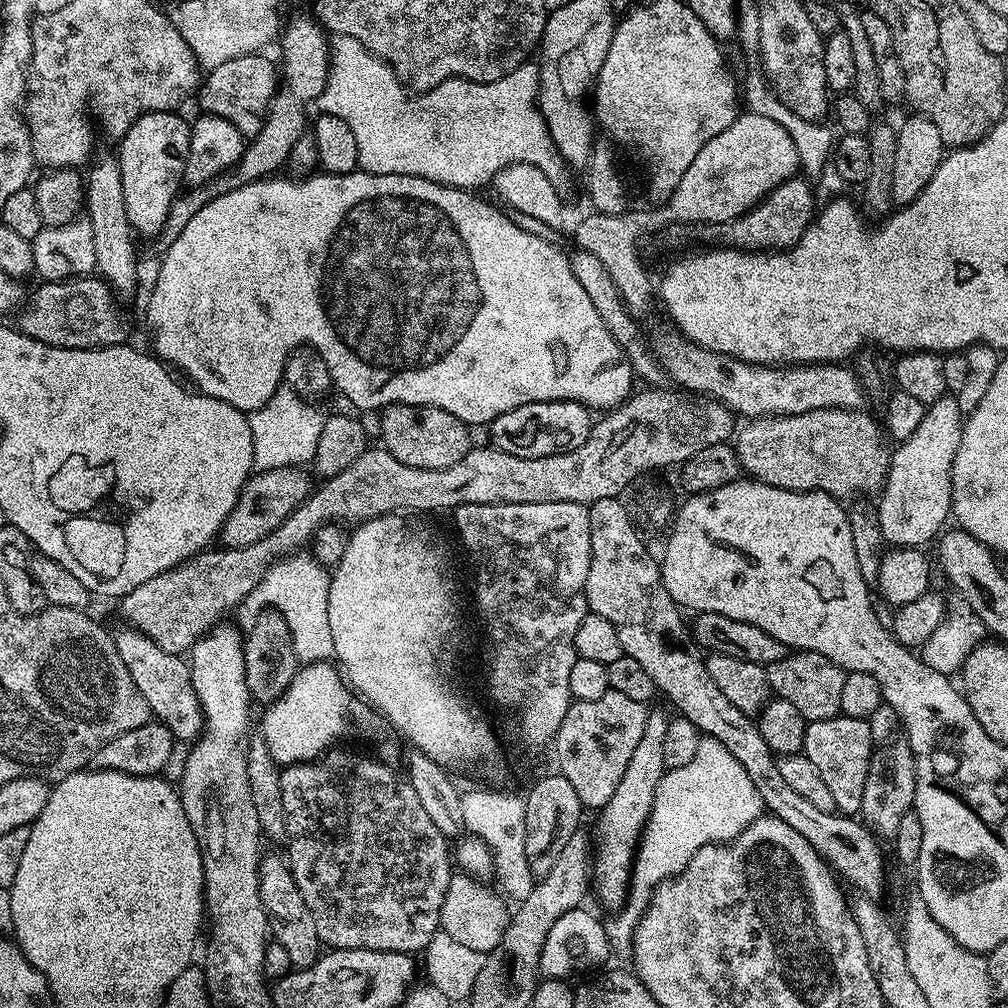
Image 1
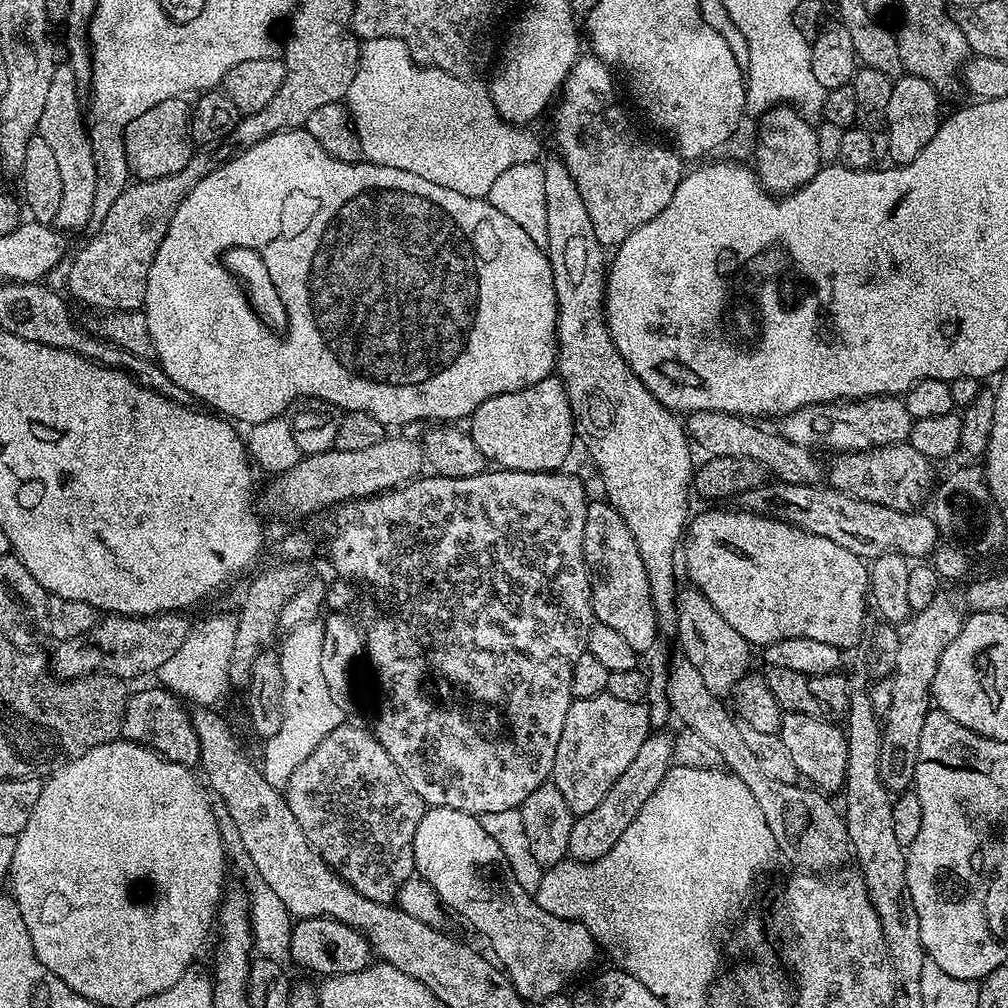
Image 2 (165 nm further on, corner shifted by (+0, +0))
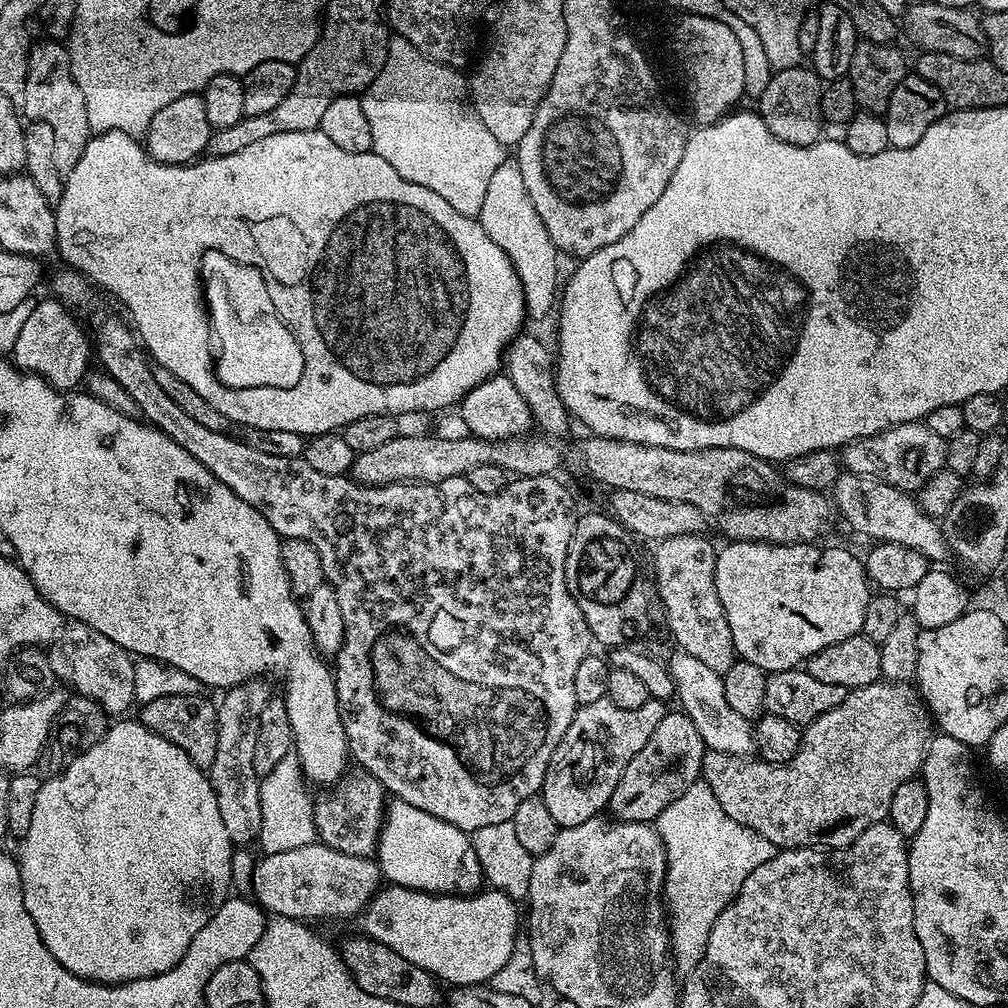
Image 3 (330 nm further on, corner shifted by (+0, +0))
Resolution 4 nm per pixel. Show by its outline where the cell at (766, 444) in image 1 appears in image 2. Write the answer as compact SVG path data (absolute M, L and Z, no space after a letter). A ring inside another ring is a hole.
M910 443L890 444L870 451L837 453L830 464L831 487L848 496L899 512L919 509L930 486L931 463Z

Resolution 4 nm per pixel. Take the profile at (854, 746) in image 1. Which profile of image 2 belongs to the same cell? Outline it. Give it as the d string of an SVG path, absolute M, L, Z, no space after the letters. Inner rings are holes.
M785 712L779 738L786 745L786 751L794 762L797 773L804 776L811 787L825 793L839 793L844 786L847 766L847 740L845 729L831 720L810 718L810 714Z

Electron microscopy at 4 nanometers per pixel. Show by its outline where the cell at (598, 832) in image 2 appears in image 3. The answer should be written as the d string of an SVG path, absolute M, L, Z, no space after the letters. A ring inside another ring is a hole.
M682 710L675 711L665 711L662 722L658 722L658 730L654 730L654 734L650 734L646 746L642 746L642 750L638 750L638 754L634 754L634 758L630 758L630 766L626 766L626 770L622 770L622 778L618 782L618 786L614 786L614 794L607 806L607 811L613 812L611 815L617 821L625 820L639 824L655 821L656 817L662 814L662 810L666 810L666 806L670 806L670 802L682 798L682 794L686 794L686 790L690 790L690 786L701 779L700 767L706 751L704 743L688 715Z

